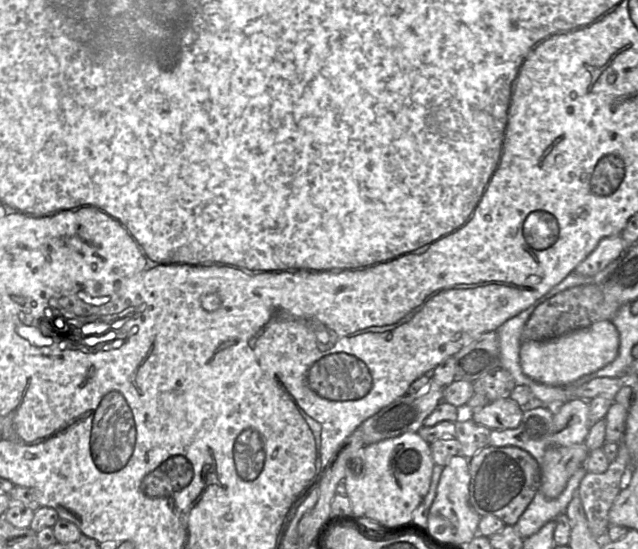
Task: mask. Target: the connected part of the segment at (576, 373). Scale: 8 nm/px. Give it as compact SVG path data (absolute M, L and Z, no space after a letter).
M597 321L546 341L525 341L520 347L522 371L532 380L546 385L569 384L615 360L619 351L619 333L611 321Z

